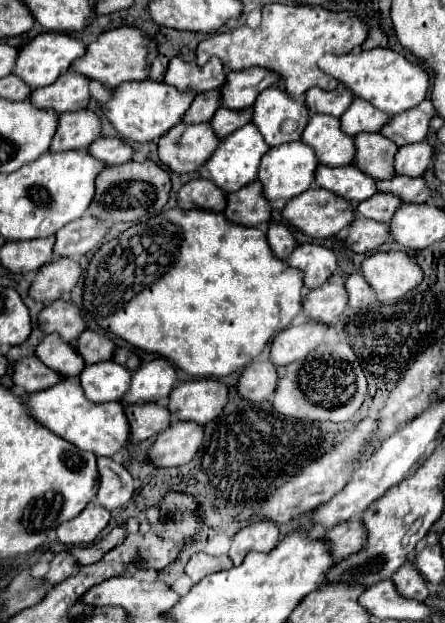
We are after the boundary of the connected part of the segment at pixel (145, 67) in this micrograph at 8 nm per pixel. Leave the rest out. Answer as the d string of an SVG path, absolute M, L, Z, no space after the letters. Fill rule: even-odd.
M118 27L118 29L102 33L94 43L90 43L86 55L82 59L74 61L72 69L86 75L88 79L102 81L104 85L114 89L126 81L148 79L148 75L150 75L148 55L150 55L150 41L144 31L140 31L136 27Z

